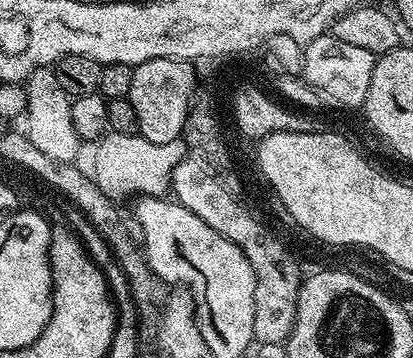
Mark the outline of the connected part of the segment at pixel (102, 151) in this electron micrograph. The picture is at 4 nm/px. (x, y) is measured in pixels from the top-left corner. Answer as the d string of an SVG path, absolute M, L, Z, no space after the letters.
M116 131L104 134L94 146L96 146L94 181L105 194L112 197L166 196L171 185L173 169L185 157L185 147L179 139L169 141L165 145L157 145L157 141L149 141L143 135Z

